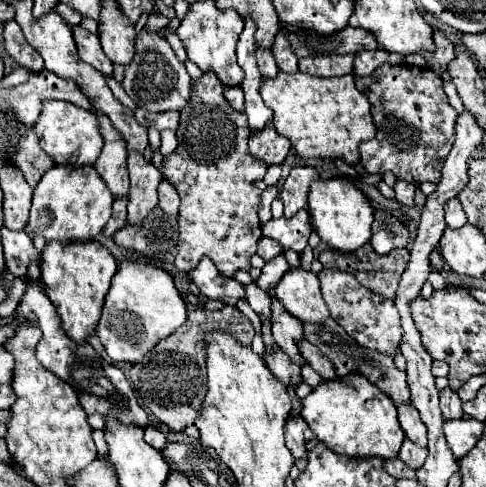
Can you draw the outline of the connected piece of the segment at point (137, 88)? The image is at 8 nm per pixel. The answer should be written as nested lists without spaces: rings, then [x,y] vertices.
[[[140,29],[136,35],[136,53],[132,61],[124,67],[122,87],[138,107],[146,107],[148,111],[156,113],[182,109],[190,99],[190,75],[184,63],[176,57],[164,37],[146,29]]]

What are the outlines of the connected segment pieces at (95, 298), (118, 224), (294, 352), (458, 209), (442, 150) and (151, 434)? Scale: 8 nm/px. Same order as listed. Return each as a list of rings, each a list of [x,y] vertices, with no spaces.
[[[48,241],[40,255],[40,279],[46,295],[60,315],[64,333],[82,345],[82,341],[86,343],[88,335],[94,333],[96,323],[100,321],[104,295],[108,293],[110,279],[116,273],[116,261],[98,241],[90,241],[88,245],[60,245],[58,241]]]
[[[116,199],[112,205],[112,217],[108,219],[108,225],[104,227],[104,235],[110,237],[114,235],[118,229],[122,229],[126,225],[126,199]]]
[[[268,289],[268,295],[272,299],[272,335],[274,335],[274,341],[292,357],[292,361],[296,361],[298,365],[304,365],[306,361],[302,359],[302,355],[298,353],[298,347],[296,347],[296,341],[302,335],[302,323],[296,321],[296,317],[292,317],[282,305],[280,301],[276,301],[276,295],[274,295],[274,289]]]
[[[456,197],[448,201],[448,205],[444,205],[444,211],[446,211],[446,225],[450,229],[458,229],[460,225],[466,225],[466,213]]]
[[[408,63],[382,65],[368,77],[356,77],[356,87],[372,105],[376,135],[360,145],[360,163],[370,175],[392,171],[398,181],[420,185],[424,181],[438,183],[444,157],[452,149],[456,109],[448,103],[442,79],[424,67]]]
[[[148,425],[148,427],[146,427],[146,441],[148,441],[154,449],[162,451],[162,449],[164,449],[164,445],[166,445],[166,435],[164,435],[158,427]]]

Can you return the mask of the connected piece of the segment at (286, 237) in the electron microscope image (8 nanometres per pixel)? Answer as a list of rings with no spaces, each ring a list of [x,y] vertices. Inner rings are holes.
[[[300,209],[290,219],[286,219],[286,217],[270,219],[266,225],[262,225],[262,233],[264,233],[264,237],[278,241],[282,247],[302,253],[302,249],[308,245],[310,233],[312,233],[308,209]]]

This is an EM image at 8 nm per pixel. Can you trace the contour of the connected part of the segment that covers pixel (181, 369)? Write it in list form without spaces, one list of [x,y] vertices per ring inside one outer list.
[[[194,307],[188,313],[188,319],[180,329],[176,329],[172,335],[164,337],[162,341],[152,347],[146,357],[132,365],[130,369],[130,381],[136,389],[142,403],[150,409],[150,413],[164,425],[168,425],[172,431],[182,431],[184,427],[192,425],[198,407],[204,401],[206,395],[206,347],[204,347],[204,335],[214,329],[226,329],[232,331],[232,335],[240,343],[250,343],[254,337],[254,327],[248,317],[244,317],[238,309],[224,307],[220,311],[208,311],[204,307]]]

